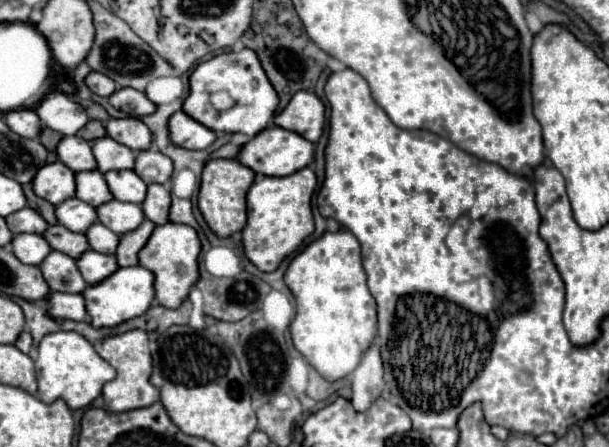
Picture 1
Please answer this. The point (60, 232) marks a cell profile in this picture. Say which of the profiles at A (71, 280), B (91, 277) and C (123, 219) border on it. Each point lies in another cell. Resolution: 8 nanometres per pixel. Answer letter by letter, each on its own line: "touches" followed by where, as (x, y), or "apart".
A: touches (65, 254)
B: touches (82, 253)
C: apart

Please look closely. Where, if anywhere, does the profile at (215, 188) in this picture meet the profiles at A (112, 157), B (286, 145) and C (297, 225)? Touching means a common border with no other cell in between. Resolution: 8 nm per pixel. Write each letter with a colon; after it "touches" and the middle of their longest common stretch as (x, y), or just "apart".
A: apart
B: touches (246, 166)
C: touches (246, 206)

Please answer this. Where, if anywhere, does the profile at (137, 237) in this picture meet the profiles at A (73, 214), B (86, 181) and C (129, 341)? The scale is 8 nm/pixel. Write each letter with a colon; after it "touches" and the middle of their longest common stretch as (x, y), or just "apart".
A: apart
B: apart
C: apart

